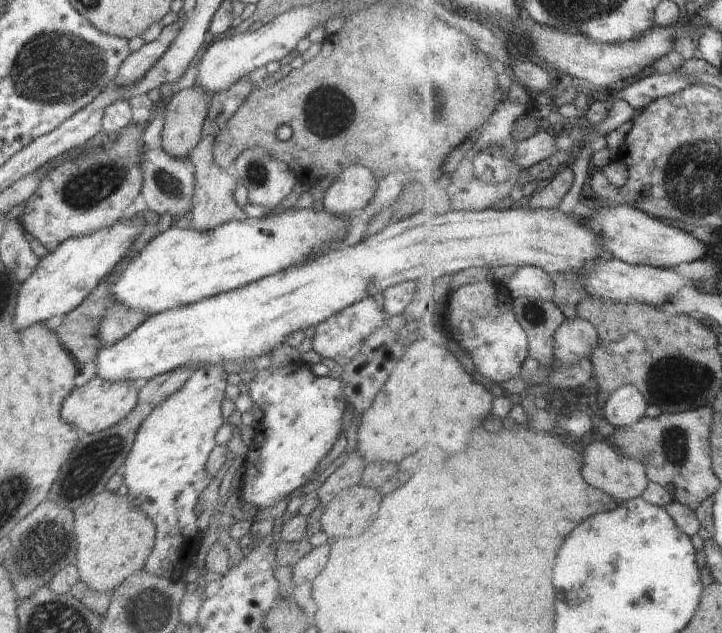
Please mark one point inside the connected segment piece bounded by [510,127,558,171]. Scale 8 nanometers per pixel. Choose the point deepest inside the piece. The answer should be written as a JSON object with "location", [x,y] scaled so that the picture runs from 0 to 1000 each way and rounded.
{"location":[748,232]}

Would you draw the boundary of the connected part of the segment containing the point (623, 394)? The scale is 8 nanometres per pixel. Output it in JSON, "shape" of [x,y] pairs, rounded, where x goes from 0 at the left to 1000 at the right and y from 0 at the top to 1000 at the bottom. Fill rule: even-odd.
{"shape":[[[867,608],[841,633],[841,665],[853,676],[875,673],[893,657],[898,641],[896,629],[881,608]]]}

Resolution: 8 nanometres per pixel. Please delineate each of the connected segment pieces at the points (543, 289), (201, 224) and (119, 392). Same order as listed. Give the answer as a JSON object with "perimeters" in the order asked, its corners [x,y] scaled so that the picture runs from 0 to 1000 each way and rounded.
{"perimeters":[[[[726,419],[720,422],[708,439],[701,445],[713,471],[740,469],[765,472],[769,469],[769,442],[760,430],[751,422]]],[[[285,215],[262,240],[260,251],[267,259],[270,272],[270,299],[267,321],[262,335],[262,348],[267,352],[266,360],[274,365],[289,365],[298,357],[316,349],[337,349],[343,341],[324,318],[324,299],[328,294],[328,280],[323,270],[310,269],[301,261],[295,245],[295,224],[298,218]]],[[[126,592],[125,600],[116,608],[104,611],[97,622],[87,632],[86,651],[83,657],[102,676],[111,676],[116,682],[127,687],[175,660],[180,649],[188,641],[190,619],[183,599],[173,602],[148,602],[139,592]]]]}

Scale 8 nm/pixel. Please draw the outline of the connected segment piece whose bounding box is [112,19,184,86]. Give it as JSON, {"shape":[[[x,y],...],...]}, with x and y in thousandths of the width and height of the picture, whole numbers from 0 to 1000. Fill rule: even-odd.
{"shape":[[[244,30],[240,36],[224,41],[217,62],[199,68],[194,77],[181,82],[175,90],[175,95],[170,95],[162,122],[155,131],[177,136],[194,126],[235,76],[235,71],[253,43],[253,35],[255,30]]]}

